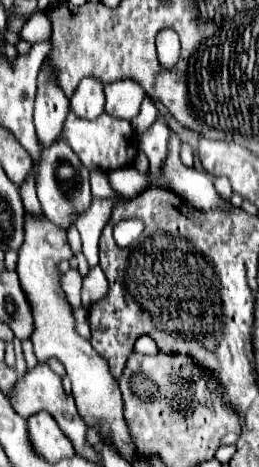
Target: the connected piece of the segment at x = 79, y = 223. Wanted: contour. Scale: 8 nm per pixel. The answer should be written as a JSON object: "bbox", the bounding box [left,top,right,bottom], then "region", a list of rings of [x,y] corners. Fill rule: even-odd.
{"bbox":[75,199,118,267],"region":[[[94,199],[88,211],[84,212],[75,222],[82,241],[82,253],[90,267],[99,263],[99,239],[110,219],[112,205],[118,203],[118,199]]]}

